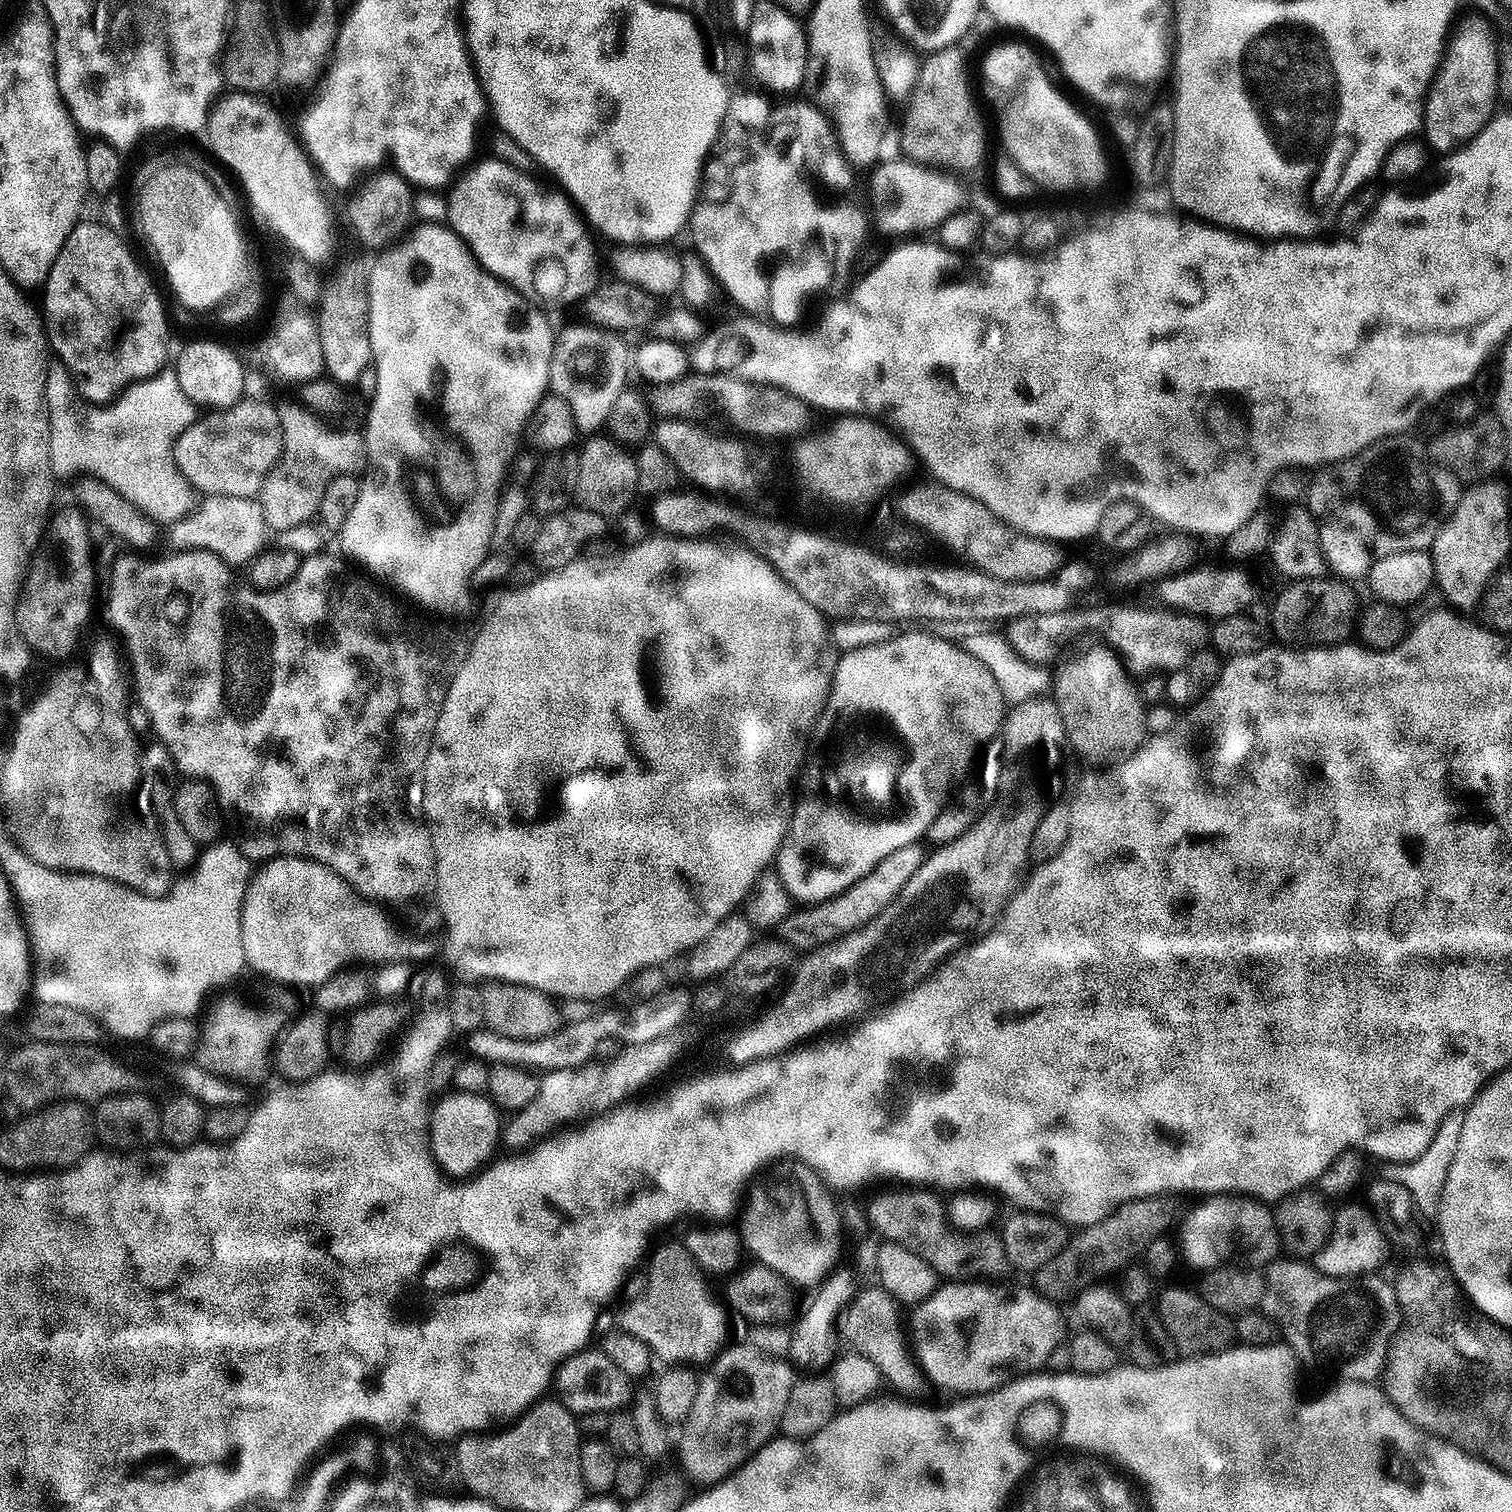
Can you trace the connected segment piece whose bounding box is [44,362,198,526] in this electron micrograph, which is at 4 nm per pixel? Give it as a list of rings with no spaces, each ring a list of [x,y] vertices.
[[[59,362],[48,365],[44,403],[48,409],[48,429],[50,430],[50,454],[48,463],[57,477],[73,474],[87,474],[96,477],[112,487],[123,498],[126,498],[149,517],[149,519],[171,526],[176,521],[188,516],[197,507],[198,498],[192,484],[183,474],[172,457],[172,450],[176,440],[193,422],[198,419],[197,405],[190,398],[186,398],[186,390],[176,388],[172,392],[151,392],[148,387],[160,388],[163,384],[175,385],[176,373],[172,370],[161,371],[159,376],[151,376],[145,386],[143,383],[131,384],[124,389],[111,404],[97,407],[84,420],[84,429],[76,432],[72,425],[72,396],[74,400],[74,385],[66,366]]]

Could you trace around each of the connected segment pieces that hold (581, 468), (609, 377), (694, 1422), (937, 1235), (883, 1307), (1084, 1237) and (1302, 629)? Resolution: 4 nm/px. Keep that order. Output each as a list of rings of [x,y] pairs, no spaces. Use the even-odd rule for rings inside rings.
[[[596,434],[584,444],[580,461],[574,464],[574,496],[579,507],[605,518],[621,516],[629,511],[632,499],[637,499],[638,470],[635,455],[604,434]]]
[[[584,322],[555,333],[548,383],[551,391],[570,406],[577,433],[599,433],[608,423],[614,402],[629,383],[630,348],[628,352],[627,346],[620,340],[623,339],[617,333]]]
[[[752,1342],[734,1344],[725,1347],[711,1361],[709,1372],[699,1377],[694,1406],[680,1436],[678,1432],[680,1464],[694,1483],[704,1484],[700,1486],[719,1484],[777,1435],[794,1383],[794,1368],[787,1359],[768,1356]]]
[[[900,1190],[878,1196],[866,1204],[871,1231],[885,1241],[900,1244],[921,1256],[937,1277],[947,1278],[952,1282],[992,1282],[995,1276],[1009,1271],[1008,1255],[1003,1239],[999,1235],[987,1236],[987,1231],[975,1234],[961,1234],[953,1230],[944,1219],[945,1205],[930,1190]]]
[[[879,1286],[857,1291],[844,1311],[838,1317],[838,1336],[841,1341],[849,1340],[853,1349],[861,1352],[874,1366],[878,1366],[881,1377],[888,1380],[900,1393],[908,1398],[916,1398],[926,1385],[922,1371],[913,1349],[904,1345],[904,1324],[900,1321],[901,1305],[889,1292]]]
[[[1147,1196],[1131,1200],[1114,1209],[1109,1216],[1097,1224],[1081,1227],[1064,1248],[1050,1262],[1046,1262],[1034,1273],[1035,1291],[1046,1300],[1071,1301],[1093,1283],[1095,1276],[1112,1276],[1123,1273],[1129,1267],[1131,1256],[1139,1257],[1150,1246],[1150,1242],[1161,1239],[1168,1228],[1168,1208],[1163,1199]]]
[[[1340,578],[1293,580],[1276,596],[1270,628],[1277,641],[1292,646],[1335,646],[1347,641],[1358,624],[1356,592]]]

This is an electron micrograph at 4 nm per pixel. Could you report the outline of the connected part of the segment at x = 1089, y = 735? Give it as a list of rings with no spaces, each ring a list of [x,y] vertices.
[[[1111,647],[1088,648],[1081,656],[1068,660],[1050,680],[1050,696],[1055,700],[1064,723],[1066,744],[1084,760],[1093,760],[1096,766],[1111,766],[1126,754],[1139,750],[1146,739],[1146,704],[1140,701],[1140,692],[1131,680],[1129,669],[1123,659]]]

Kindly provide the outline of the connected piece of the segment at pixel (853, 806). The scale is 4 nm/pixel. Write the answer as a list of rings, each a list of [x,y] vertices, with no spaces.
[[[927,630],[907,632],[893,640],[845,651],[837,659],[836,673],[832,676],[832,688],[828,691],[825,708],[820,711],[820,717],[811,729],[810,747],[798,776],[800,801],[797,802],[796,809],[791,809],[788,834],[784,837],[774,861],[774,871],[780,877],[782,886],[786,886],[789,896],[801,905],[813,906],[835,899],[850,886],[854,886],[854,882],[870,874],[870,870],[874,870],[874,866],[878,866],[878,862],[882,862],[886,854],[894,854],[894,850],[900,849],[901,846],[915,844],[921,838],[927,837],[930,822],[934,822],[934,818],[938,818],[938,814],[944,811],[949,803],[948,795],[951,794],[952,787],[967,774],[972,759],[974,764],[981,749],[989,742],[995,741],[1001,731],[1006,705],[1002,698],[1002,690],[998,690],[998,682],[994,682],[990,670],[986,670],[986,666],[982,666],[978,658],[974,658],[964,647],[957,646],[951,640],[931,636]]]

